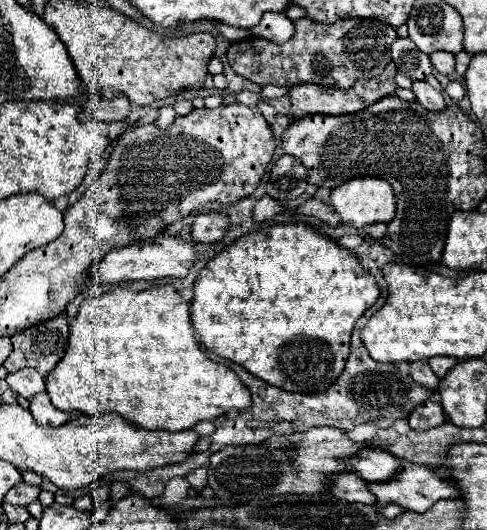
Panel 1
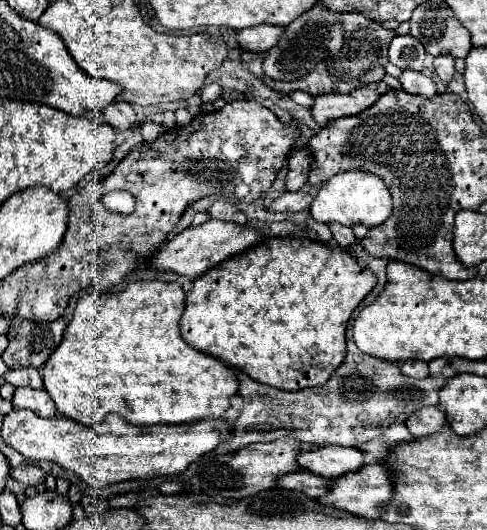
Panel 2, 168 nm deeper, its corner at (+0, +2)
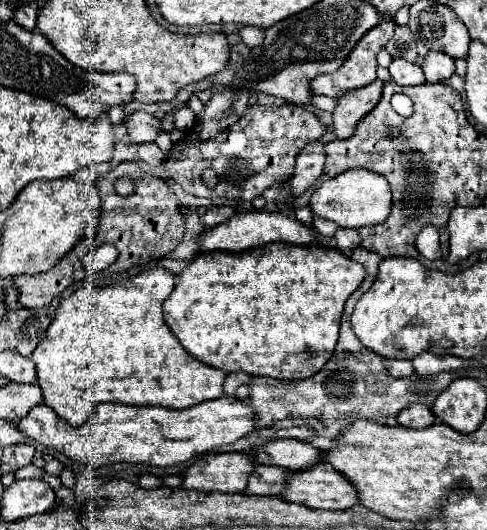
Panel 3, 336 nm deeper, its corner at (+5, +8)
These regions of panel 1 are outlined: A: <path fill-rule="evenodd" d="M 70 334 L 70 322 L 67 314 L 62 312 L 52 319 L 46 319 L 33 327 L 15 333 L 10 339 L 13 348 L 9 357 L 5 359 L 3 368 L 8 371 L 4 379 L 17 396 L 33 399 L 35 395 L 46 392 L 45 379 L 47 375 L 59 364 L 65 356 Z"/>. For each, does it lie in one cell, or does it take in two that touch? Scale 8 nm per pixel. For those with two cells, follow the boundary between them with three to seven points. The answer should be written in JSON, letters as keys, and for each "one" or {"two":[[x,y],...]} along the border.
{"A":{"two":[[8,373],[19,368],[31,367],[43,378]]}}

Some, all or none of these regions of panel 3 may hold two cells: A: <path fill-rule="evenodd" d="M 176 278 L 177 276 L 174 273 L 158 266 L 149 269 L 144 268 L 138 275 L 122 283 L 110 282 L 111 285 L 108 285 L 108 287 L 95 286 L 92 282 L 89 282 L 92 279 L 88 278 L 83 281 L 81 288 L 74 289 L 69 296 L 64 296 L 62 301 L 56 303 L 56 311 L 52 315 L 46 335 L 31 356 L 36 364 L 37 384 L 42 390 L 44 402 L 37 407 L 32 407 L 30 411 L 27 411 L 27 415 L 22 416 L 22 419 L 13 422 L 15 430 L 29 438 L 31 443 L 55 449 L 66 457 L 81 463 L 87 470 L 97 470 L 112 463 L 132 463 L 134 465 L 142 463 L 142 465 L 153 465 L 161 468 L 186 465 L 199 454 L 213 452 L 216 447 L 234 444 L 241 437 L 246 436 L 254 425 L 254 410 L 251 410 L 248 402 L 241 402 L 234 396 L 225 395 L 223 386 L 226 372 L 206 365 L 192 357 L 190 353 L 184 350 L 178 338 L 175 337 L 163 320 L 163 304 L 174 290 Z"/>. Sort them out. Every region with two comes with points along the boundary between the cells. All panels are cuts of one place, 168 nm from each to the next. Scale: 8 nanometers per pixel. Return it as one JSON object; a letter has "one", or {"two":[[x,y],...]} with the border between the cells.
{"A":{"two":[[224,394],[180,409],[102,402],[77,426],[42,402]]}}

